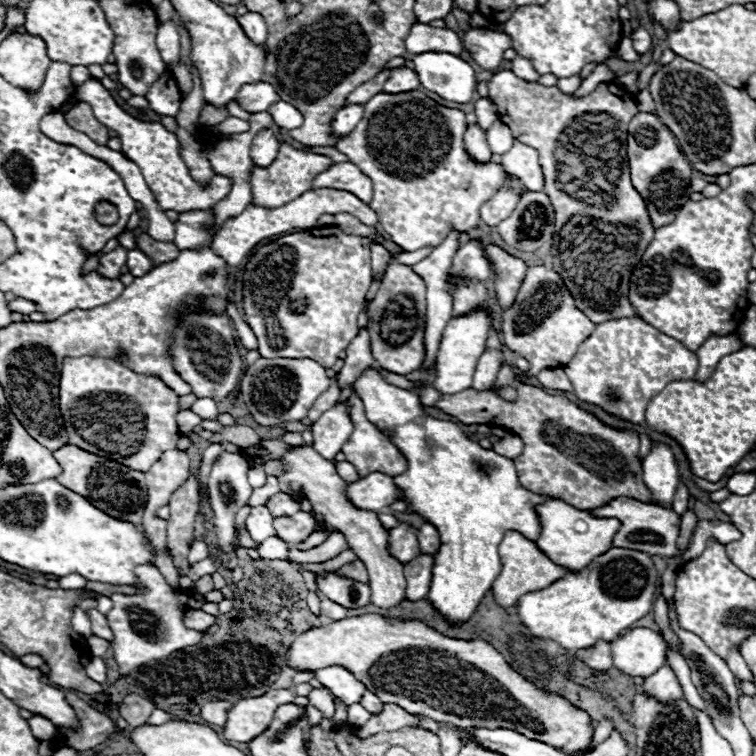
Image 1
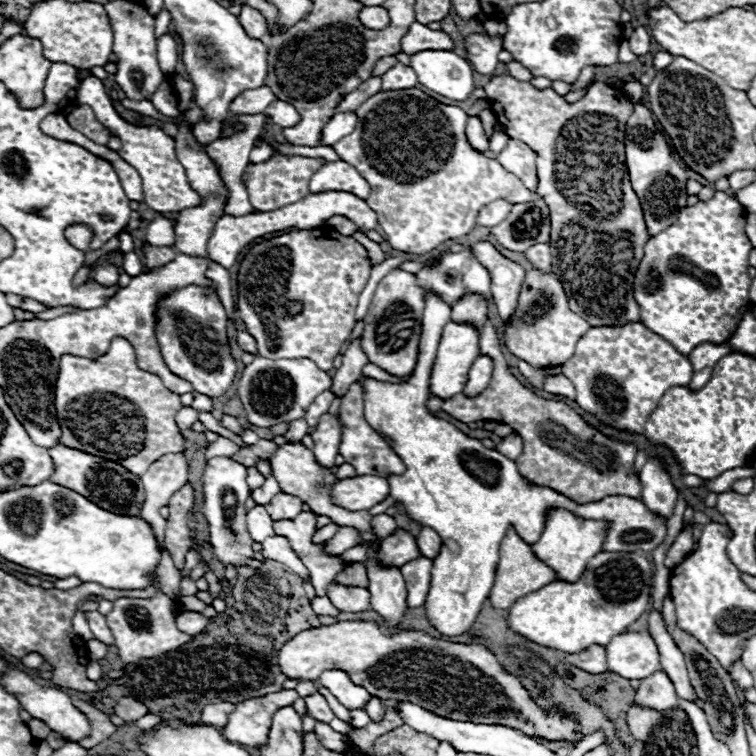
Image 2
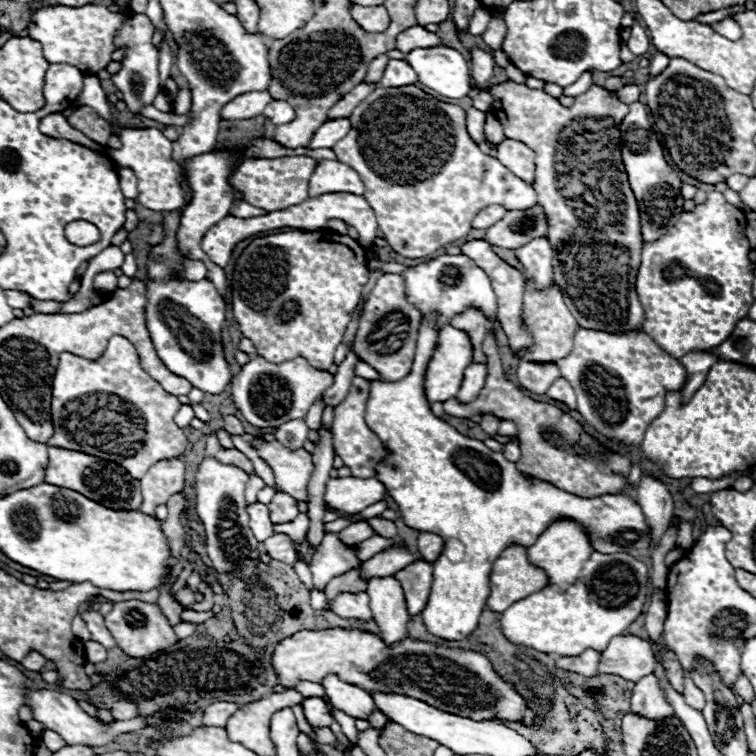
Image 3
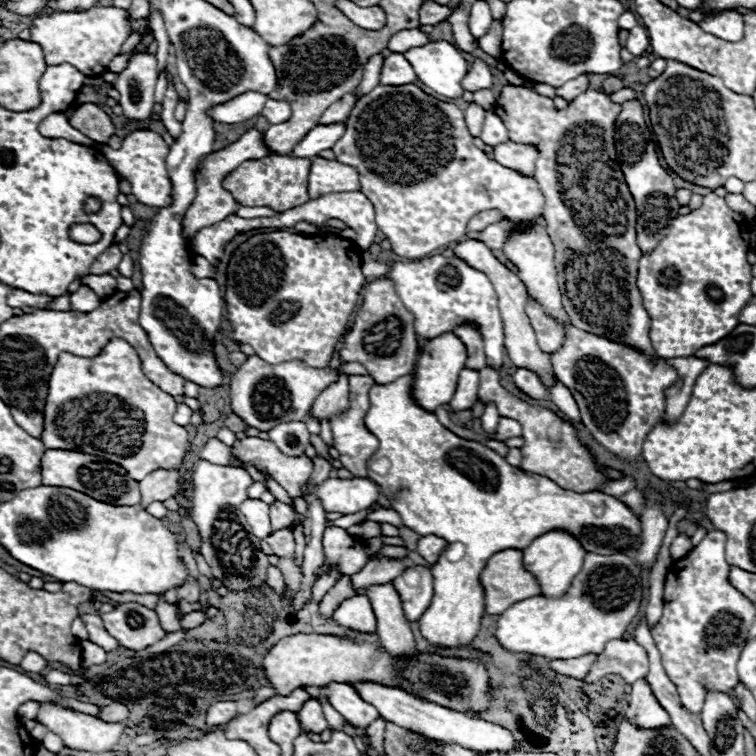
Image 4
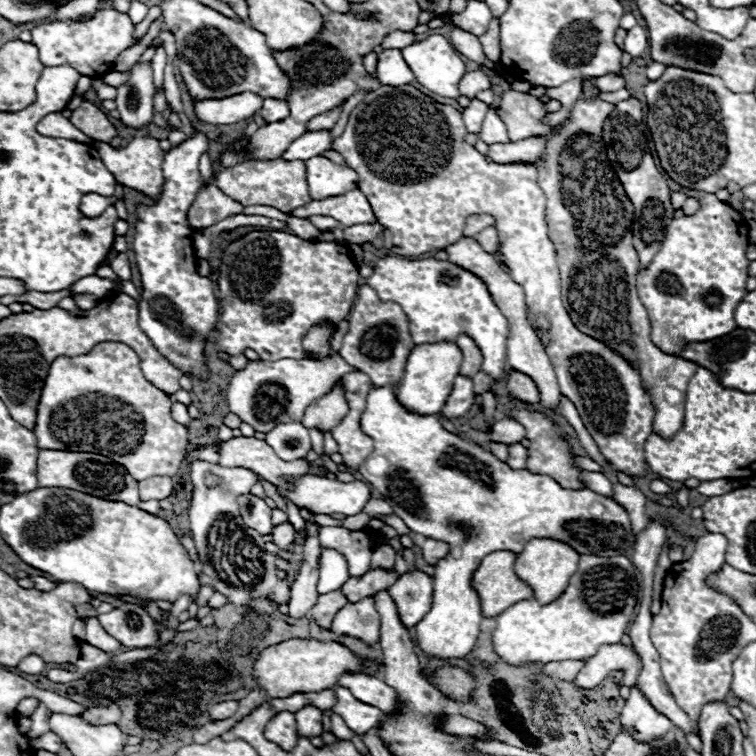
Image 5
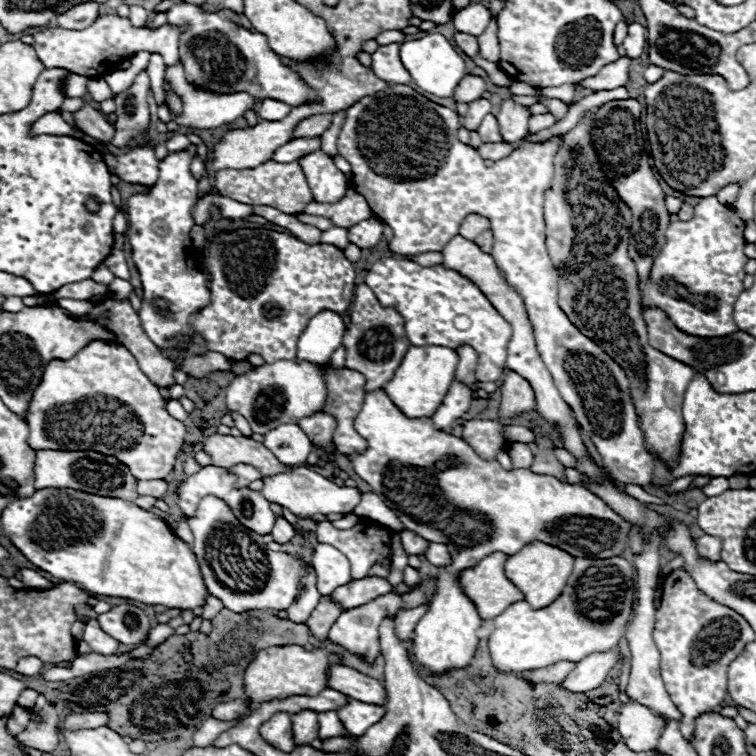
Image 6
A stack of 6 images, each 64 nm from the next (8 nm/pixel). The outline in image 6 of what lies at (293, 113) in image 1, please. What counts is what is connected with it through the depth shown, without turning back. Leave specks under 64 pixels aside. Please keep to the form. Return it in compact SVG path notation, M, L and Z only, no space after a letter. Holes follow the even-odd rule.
M264 98L260 102L260 110L258 110L258 116L260 120L268 120L268 122L274 122L274 120L282 120L290 114L290 106L280 102L280 100L272 100L272 98Z

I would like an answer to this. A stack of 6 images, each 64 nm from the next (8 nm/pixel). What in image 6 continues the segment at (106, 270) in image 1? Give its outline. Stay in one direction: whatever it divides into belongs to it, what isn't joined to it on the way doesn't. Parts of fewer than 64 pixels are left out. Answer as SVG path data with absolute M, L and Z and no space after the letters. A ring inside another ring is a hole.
M82 280L78 284L66 284L66 288L58 288L58 292L52 294L54 300L62 298L90 298L92 294L106 294L108 286L96 284L92 280Z

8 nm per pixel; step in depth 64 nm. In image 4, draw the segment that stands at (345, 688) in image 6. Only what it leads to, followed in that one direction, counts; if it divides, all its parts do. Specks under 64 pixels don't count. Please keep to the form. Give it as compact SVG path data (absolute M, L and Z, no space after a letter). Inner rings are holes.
M352 682L354 688L358 688L358 694L374 704L380 712L380 716L386 722L394 722L402 728L414 730L414 732L422 732L428 738L438 738L438 740L446 740L446 742L456 742L462 744L466 748L472 750L480 750L480 752L488 752L488 750L512 750L516 748L514 738L510 732L506 732L504 728L486 722L486 720L478 720L478 718L470 718L468 714L462 712L454 712L450 708L442 708L438 704L428 704L422 702L398 688L382 688L382 684L370 684L370 682Z

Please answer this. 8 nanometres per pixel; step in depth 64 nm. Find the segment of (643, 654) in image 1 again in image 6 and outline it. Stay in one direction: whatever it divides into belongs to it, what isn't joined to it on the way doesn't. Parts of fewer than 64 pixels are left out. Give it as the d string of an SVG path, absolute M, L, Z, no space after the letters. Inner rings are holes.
M618 652L586 656L580 662L576 662L574 672L570 672L570 676L566 676L566 680L562 680L562 684L558 686L570 692L588 692L592 688L598 688L604 682L608 670L614 666L616 658Z

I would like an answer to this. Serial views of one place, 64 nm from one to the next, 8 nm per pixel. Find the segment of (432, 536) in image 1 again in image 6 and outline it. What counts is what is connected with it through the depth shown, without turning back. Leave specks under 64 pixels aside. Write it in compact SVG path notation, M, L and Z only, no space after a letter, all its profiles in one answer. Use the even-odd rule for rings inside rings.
M430 542L430 546L428 546L428 550L426 550L426 560L430 562L430 564L434 564L434 566L450 566L452 564L452 556L450 556L450 552L448 552L448 548L444 546L444 544L434 544L434 542Z

